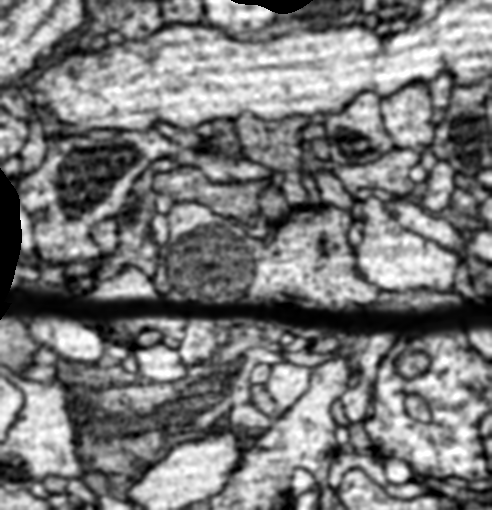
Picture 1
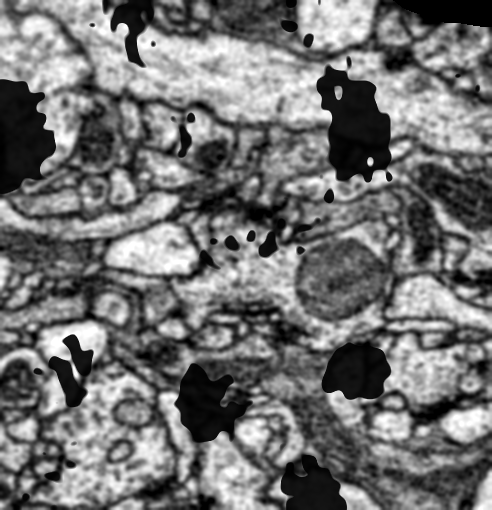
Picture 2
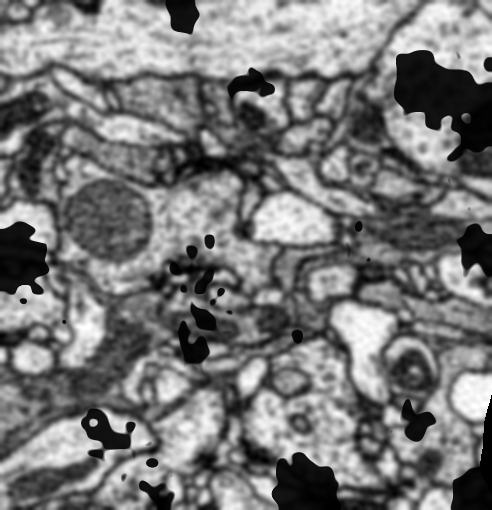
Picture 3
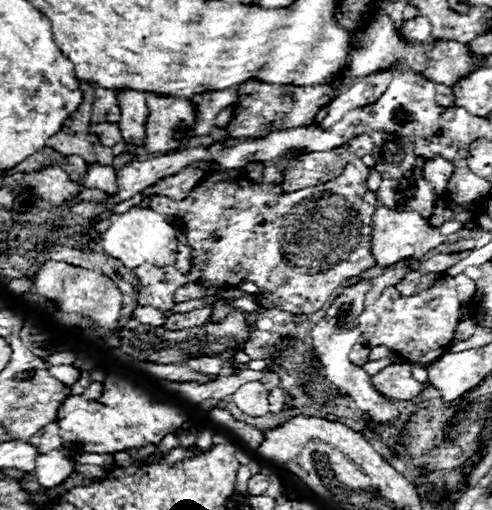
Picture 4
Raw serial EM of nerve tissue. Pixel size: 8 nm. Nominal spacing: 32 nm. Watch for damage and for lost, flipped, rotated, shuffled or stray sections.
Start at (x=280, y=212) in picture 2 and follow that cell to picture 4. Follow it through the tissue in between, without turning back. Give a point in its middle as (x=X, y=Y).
(x=272, y=174)

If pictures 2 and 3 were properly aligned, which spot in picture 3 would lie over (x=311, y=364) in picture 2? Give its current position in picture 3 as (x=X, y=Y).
(x=124, y=308)

